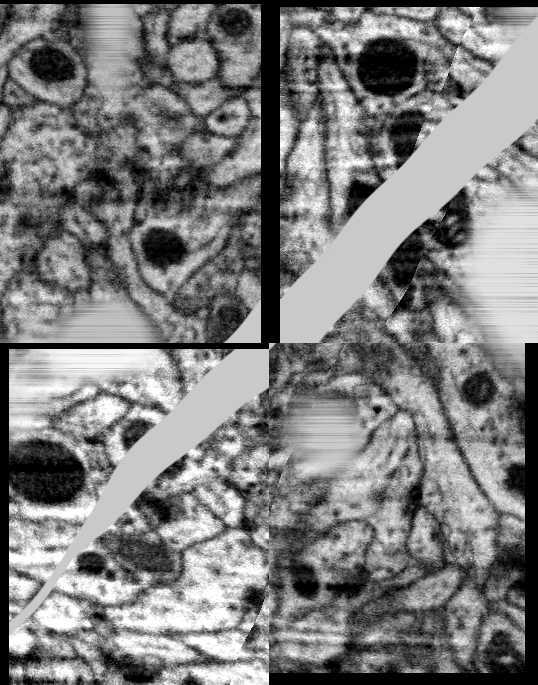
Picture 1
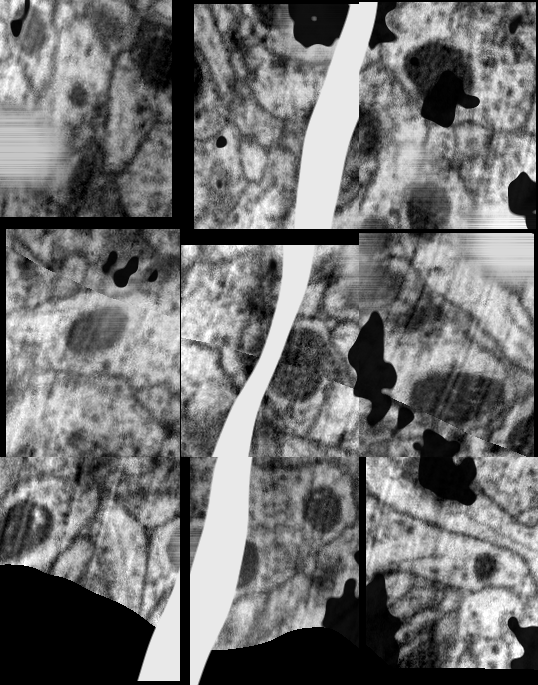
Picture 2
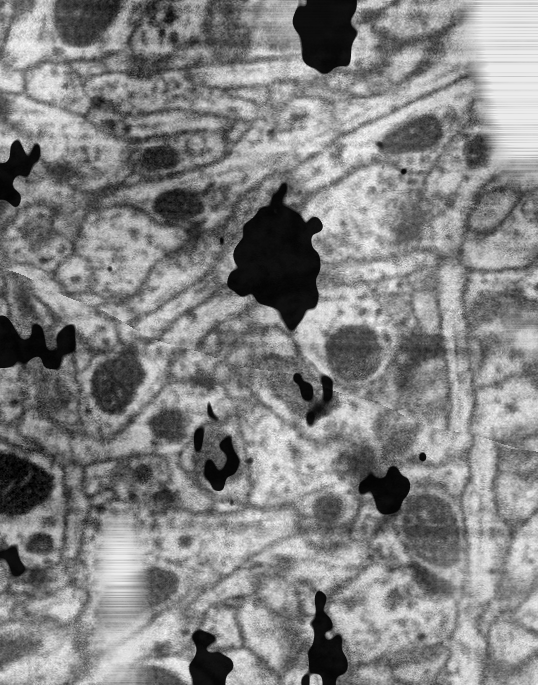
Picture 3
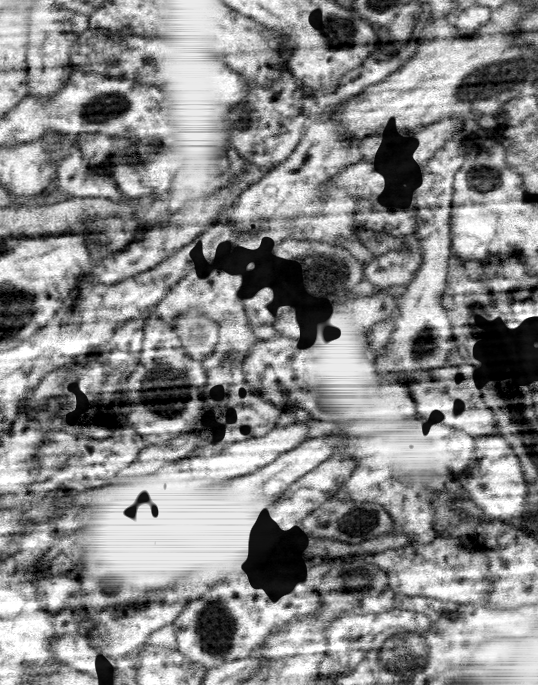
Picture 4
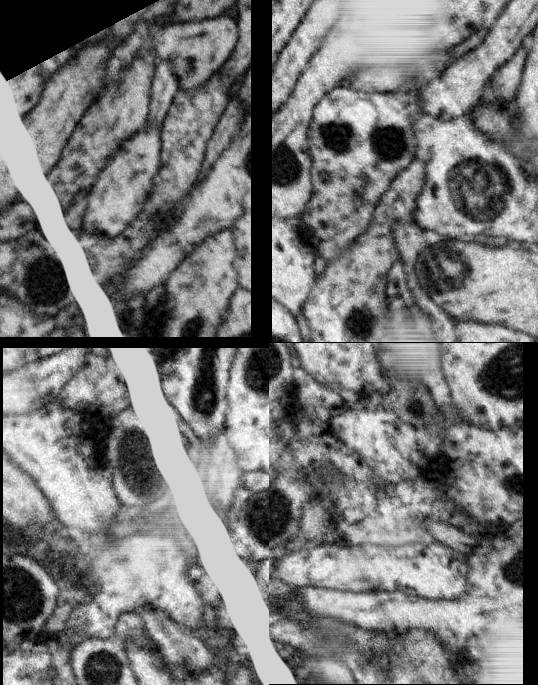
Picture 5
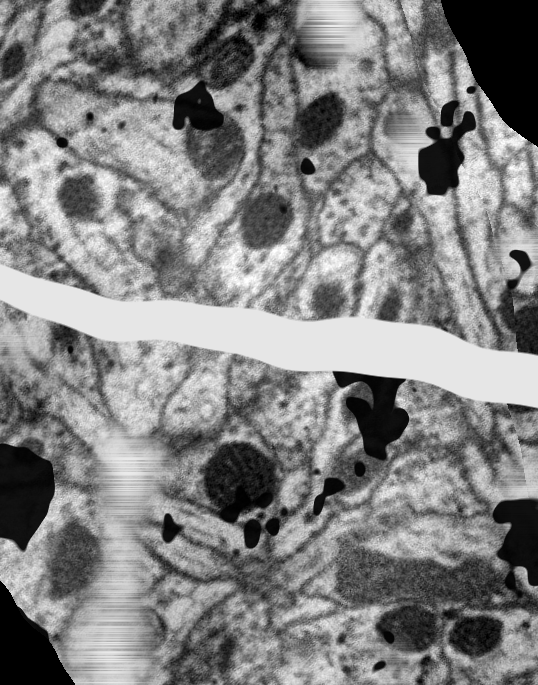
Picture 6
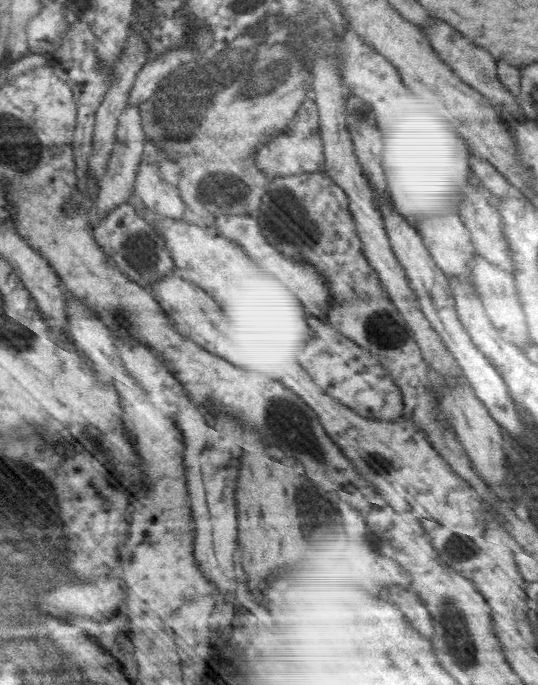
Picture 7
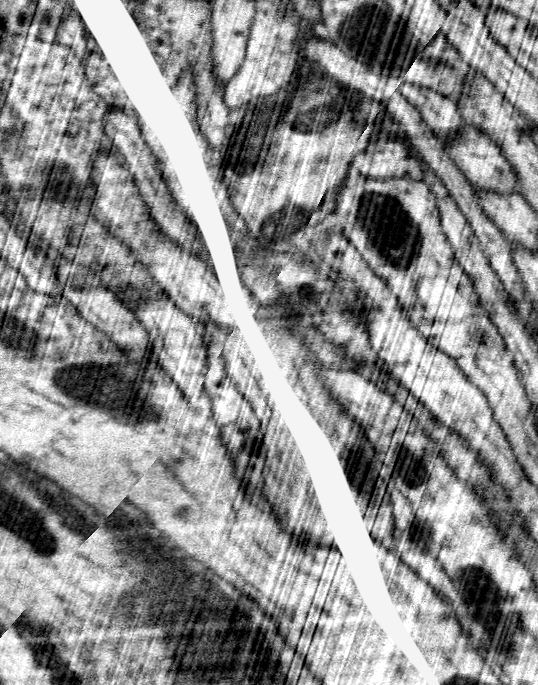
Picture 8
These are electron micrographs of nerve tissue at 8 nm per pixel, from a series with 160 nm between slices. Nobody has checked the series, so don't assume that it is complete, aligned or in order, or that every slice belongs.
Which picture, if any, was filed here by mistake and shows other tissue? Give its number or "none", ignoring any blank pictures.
none

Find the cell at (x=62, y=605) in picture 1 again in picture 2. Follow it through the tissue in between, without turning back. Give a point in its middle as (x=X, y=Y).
(x=10, y=88)

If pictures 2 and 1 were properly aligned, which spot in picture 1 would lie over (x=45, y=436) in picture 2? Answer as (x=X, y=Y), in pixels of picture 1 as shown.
(x=409, y=631)

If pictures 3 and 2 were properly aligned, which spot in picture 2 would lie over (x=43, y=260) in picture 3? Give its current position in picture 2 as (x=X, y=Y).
(x=208, y=117)

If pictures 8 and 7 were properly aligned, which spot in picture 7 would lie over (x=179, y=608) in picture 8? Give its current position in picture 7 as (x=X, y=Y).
(x=147, y=605)

